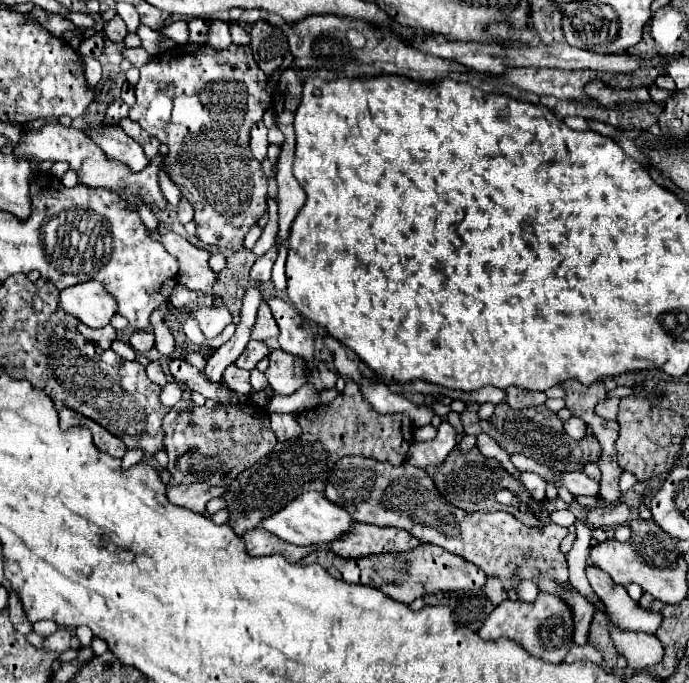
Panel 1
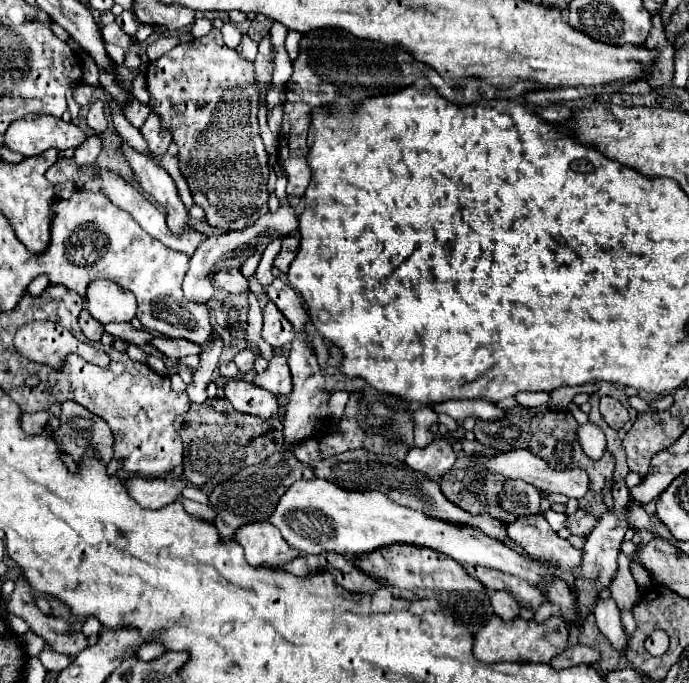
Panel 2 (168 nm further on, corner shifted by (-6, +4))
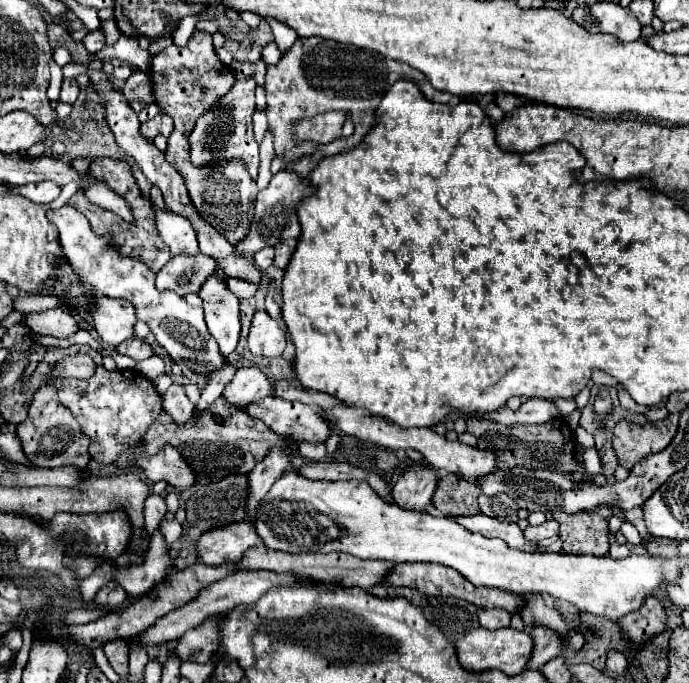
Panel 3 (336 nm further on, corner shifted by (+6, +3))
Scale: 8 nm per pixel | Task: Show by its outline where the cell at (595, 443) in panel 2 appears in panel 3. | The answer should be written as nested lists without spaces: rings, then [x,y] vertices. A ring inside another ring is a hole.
[[[580,446],[580,452],[582,452],[582,462],[584,462],[584,468],[588,474],[600,474],[602,472],[602,464],[600,464],[600,456],[598,456],[598,450],[596,448],[586,448],[586,446]]]

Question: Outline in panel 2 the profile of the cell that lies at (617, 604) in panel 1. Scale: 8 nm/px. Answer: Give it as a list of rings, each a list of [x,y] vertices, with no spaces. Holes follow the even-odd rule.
[[[526,515],[506,525],[512,545],[532,557],[556,561],[562,573],[574,573],[580,567],[582,551],[574,549],[566,539],[560,539],[542,515]]]

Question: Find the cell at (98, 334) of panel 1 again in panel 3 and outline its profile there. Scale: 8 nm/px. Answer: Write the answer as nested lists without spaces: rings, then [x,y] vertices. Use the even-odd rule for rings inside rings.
[[[60,308],[28,314],[24,320],[36,334],[48,334],[54,338],[70,338],[78,332],[78,322],[70,312]]]

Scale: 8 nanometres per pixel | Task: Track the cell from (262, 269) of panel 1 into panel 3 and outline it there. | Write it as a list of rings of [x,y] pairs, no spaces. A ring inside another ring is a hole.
[[[288,238],[288,240],[280,242],[280,244],[276,244],[276,246],[274,246],[274,250],[276,250],[274,266],[284,270],[286,264],[288,264],[288,260],[290,260],[290,256],[292,256],[292,252],[294,252],[294,248],[296,248],[296,240],[294,240],[294,238]]]

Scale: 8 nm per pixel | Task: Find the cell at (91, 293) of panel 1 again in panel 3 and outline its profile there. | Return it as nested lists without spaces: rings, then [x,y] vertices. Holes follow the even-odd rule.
[[[92,296],[92,308],[88,308],[88,312],[94,318],[94,330],[104,344],[118,346],[132,336],[136,314],[128,300]]]

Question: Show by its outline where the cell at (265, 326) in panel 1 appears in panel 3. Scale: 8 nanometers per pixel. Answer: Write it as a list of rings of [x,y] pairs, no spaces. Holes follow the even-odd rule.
[[[256,310],[248,334],[248,348],[254,356],[280,356],[286,346],[286,334],[276,320],[272,320],[264,310]]]

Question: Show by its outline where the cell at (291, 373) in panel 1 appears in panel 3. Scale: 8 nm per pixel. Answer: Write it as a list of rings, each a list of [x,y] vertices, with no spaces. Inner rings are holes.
[[[248,366],[238,368],[236,376],[224,390],[224,398],[230,406],[238,408],[250,402],[258,402],[264,396],[274,396],[274,388],[274,382],[258,366]]]

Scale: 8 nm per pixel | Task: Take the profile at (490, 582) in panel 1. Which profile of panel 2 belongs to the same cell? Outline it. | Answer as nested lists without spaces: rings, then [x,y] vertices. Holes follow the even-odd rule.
[[[496,591],[496,593],[490,593],[490,603],[492,603],[492,609],[494,613],[502,619],[502,621],[514,621],[520,617],[520,607],[516,605],[514,597],[504,593],[504,591]]]

